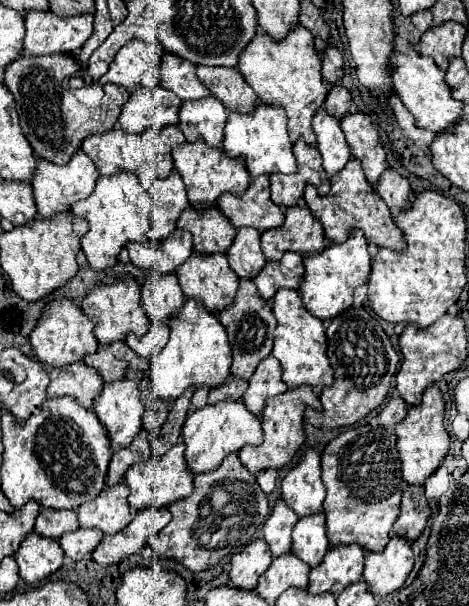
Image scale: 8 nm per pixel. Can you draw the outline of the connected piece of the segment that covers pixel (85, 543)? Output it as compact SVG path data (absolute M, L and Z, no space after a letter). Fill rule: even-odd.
M78 528L76 532L70 532L68 536L60 538L60 546L64 550L64 556L72 560L82 560L86 554L92 554L94 548L102 542L104 534L92 530L82 530Z

